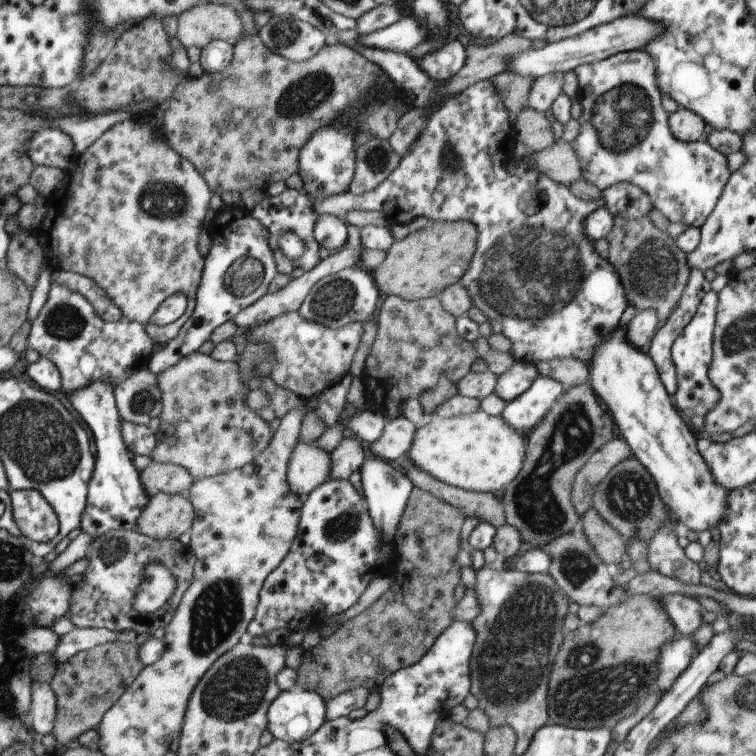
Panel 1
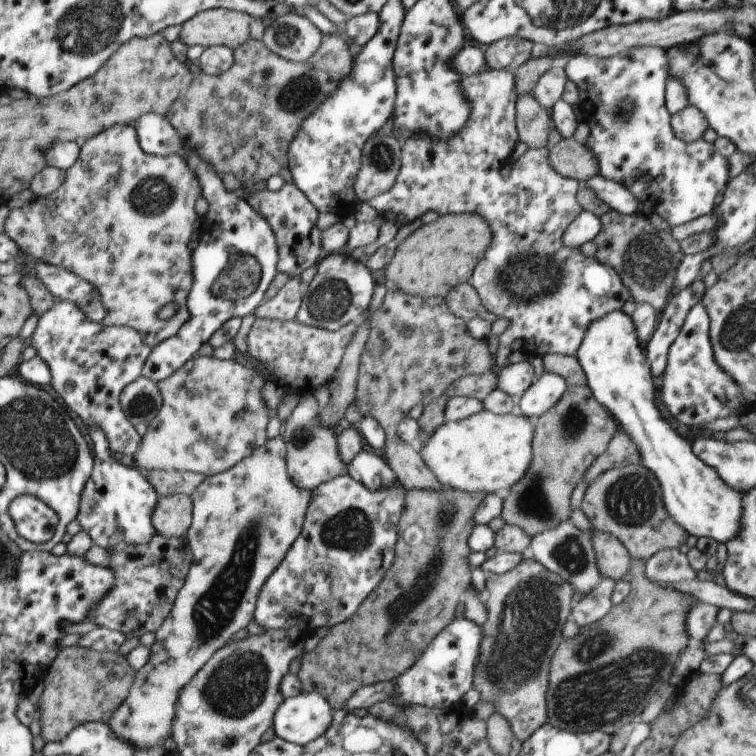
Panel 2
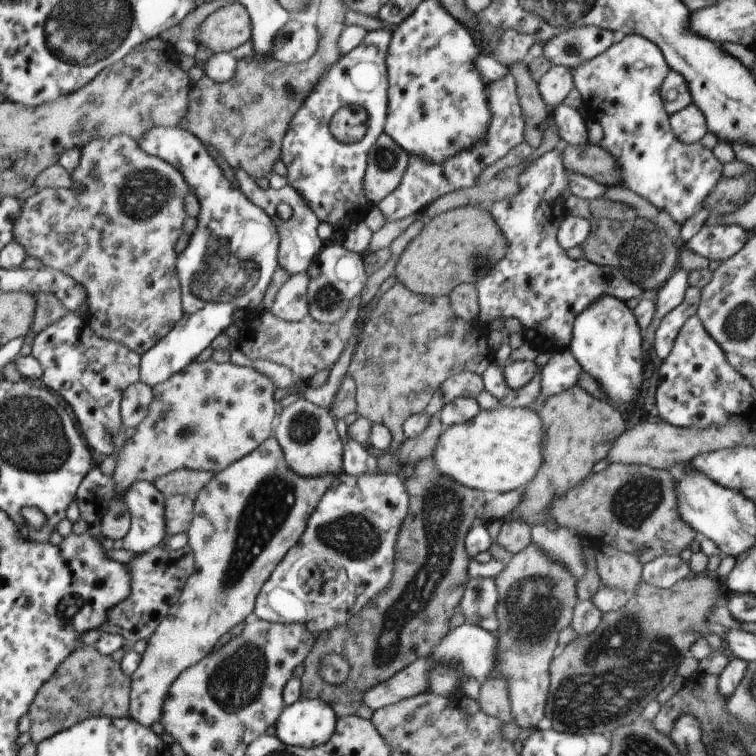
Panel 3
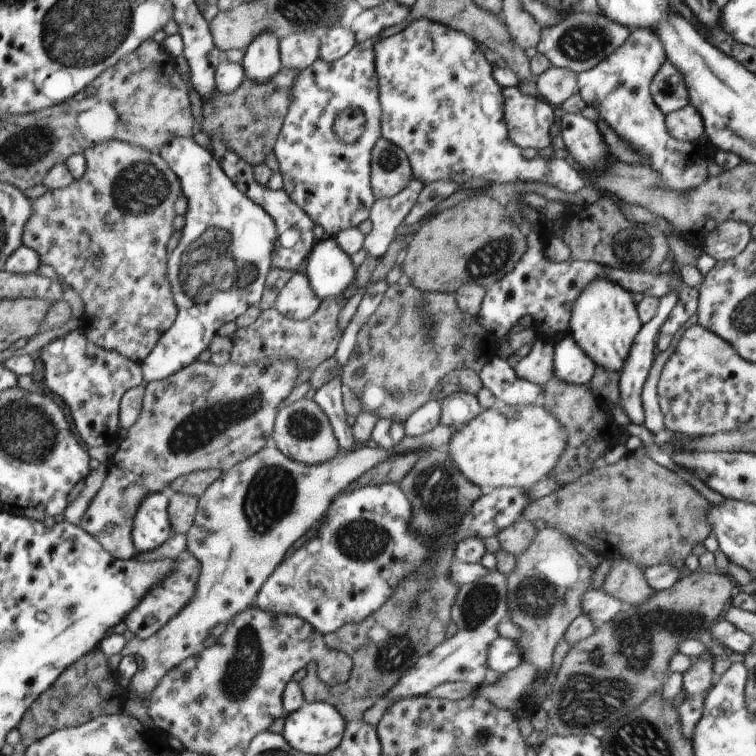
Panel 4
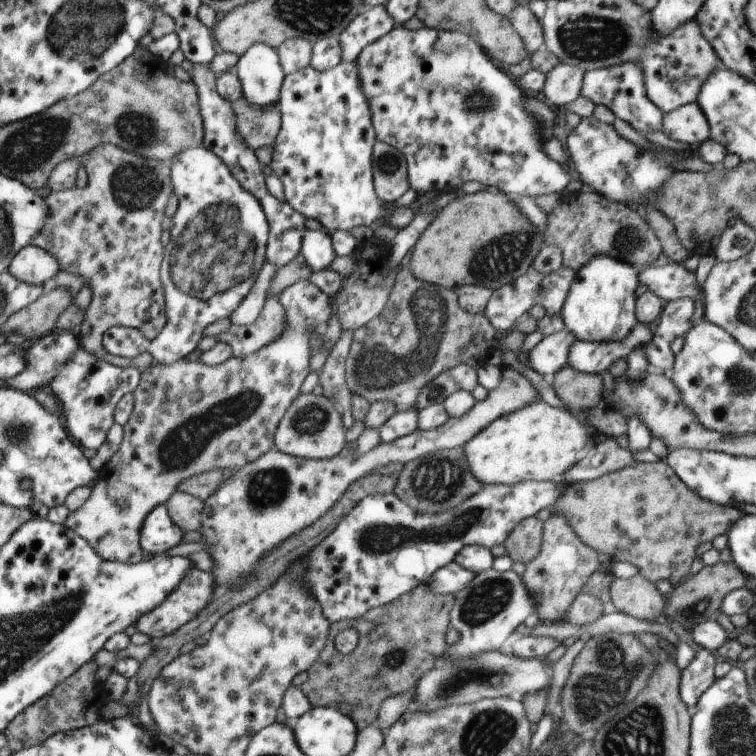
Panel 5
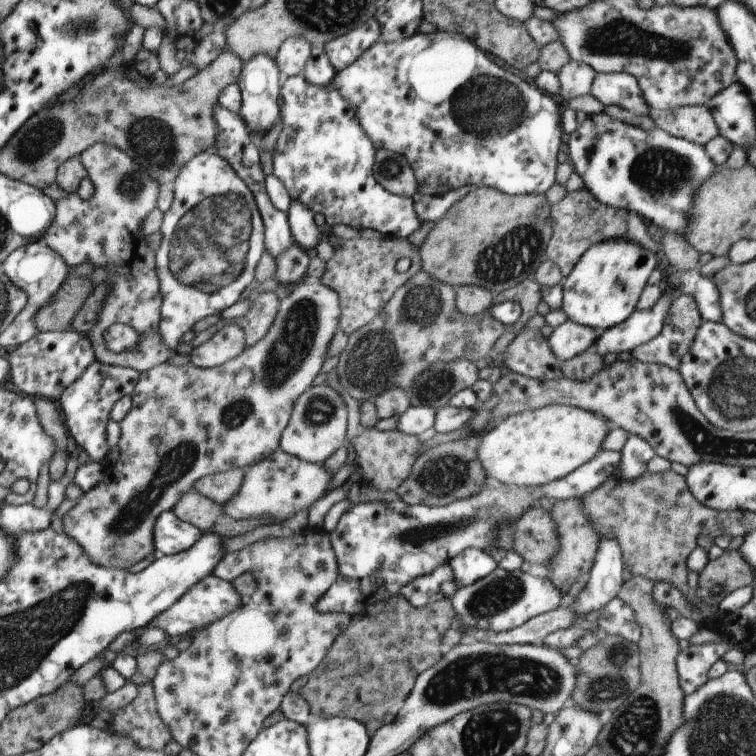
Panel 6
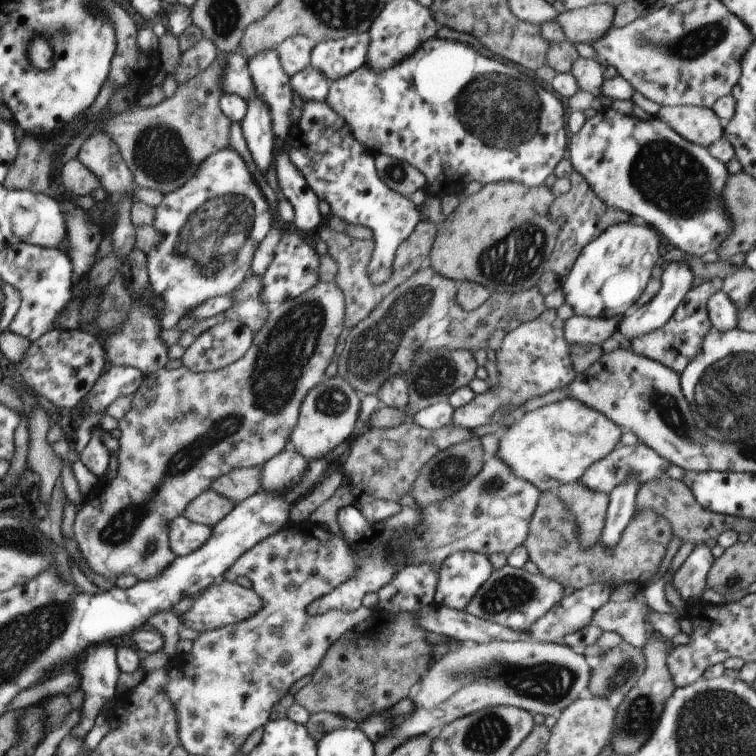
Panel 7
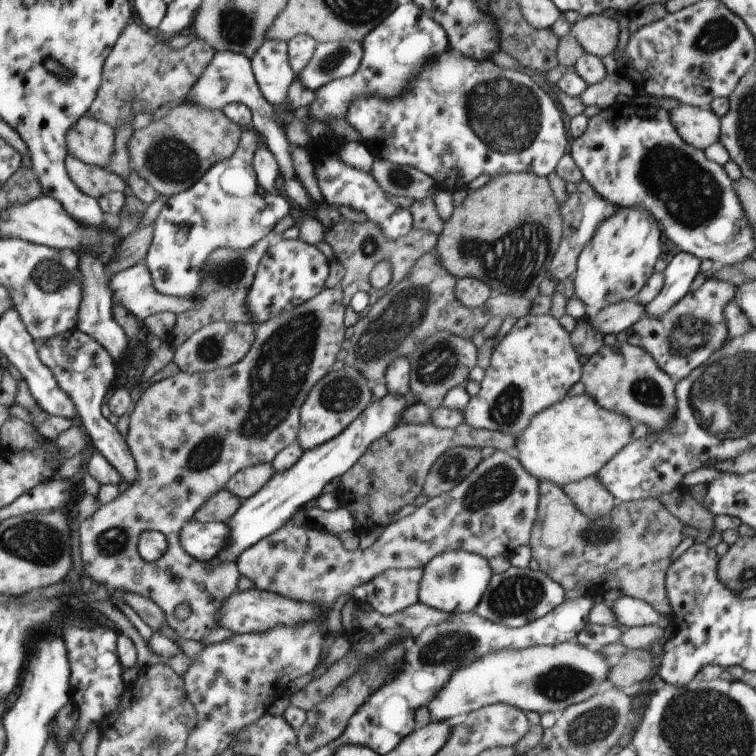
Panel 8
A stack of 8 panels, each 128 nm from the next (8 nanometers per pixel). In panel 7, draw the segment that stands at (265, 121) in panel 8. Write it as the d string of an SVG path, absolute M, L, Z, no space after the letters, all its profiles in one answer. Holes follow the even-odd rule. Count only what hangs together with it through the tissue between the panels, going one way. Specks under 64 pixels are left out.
M236 51L229 57L229 64L223 75L223 94L235 93L248 100L254 93L254 82L249 70L248 58ZM284 149L274 158L276 160L276 173L279 191L293 207L294 227L298 234L310 234L322 226L322 216L319 212L321 201L308 187L300 172L289 162Z

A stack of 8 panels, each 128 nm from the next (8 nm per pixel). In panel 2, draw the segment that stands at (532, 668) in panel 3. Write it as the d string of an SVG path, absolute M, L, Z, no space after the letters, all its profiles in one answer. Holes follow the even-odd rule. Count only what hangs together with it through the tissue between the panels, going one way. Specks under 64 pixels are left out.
M528 553L516 568L502 574L489 574L486 579L486 596L483 601L488 612L488 620L483 628L480 654L474 671L473 688L481 694L482 702L490 702L496 714L510 723L515 738L524 742L548 723L547 692L551 660L563 641L562 628L571 615L571 600L574 596L572 584L560 576L546 570L542 564L532 559Z

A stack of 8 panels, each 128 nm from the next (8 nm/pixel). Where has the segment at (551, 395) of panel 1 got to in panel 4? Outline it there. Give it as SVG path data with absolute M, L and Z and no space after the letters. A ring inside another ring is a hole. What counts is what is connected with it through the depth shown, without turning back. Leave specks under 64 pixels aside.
M567 334L555 345L554 375L562 382L587 384L592 380L597 366L590 356Z

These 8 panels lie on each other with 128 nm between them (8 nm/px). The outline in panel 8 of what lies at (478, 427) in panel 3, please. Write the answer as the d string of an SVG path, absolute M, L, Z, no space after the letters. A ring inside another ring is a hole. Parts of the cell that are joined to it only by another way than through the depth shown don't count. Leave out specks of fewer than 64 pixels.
M586 392L563 398L530 420L530 426L516 439L513 453L528 474L562 487L602 470L632 440L634 422L626 416L596 404Z

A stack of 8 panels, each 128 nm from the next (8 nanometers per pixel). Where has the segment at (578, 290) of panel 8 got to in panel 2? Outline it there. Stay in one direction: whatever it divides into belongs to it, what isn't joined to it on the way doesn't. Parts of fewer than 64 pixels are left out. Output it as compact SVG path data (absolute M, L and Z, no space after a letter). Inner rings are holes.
M614 310L604 314L602 318L590 322L582 344L578 346L575 357L580 361L580 366L586 375L587 386L592 391L594 398L605 406L618 422L620 429L624 430L632 442L638 446L638 452L642 456L642 465L654 472L662 488L664 506L670 516L692 536L708 536L718 543L726 544L728 540L736 538L740 534L740 518L742 518L742 493L728 486L713 468L704 464L700 458L692 452L692 443L686 440L676 428L672 428L664 416L660 414L654 398L657 390L654 387L652 369L646 358L644 346L642 346L634 322L631 316L622 310Z

